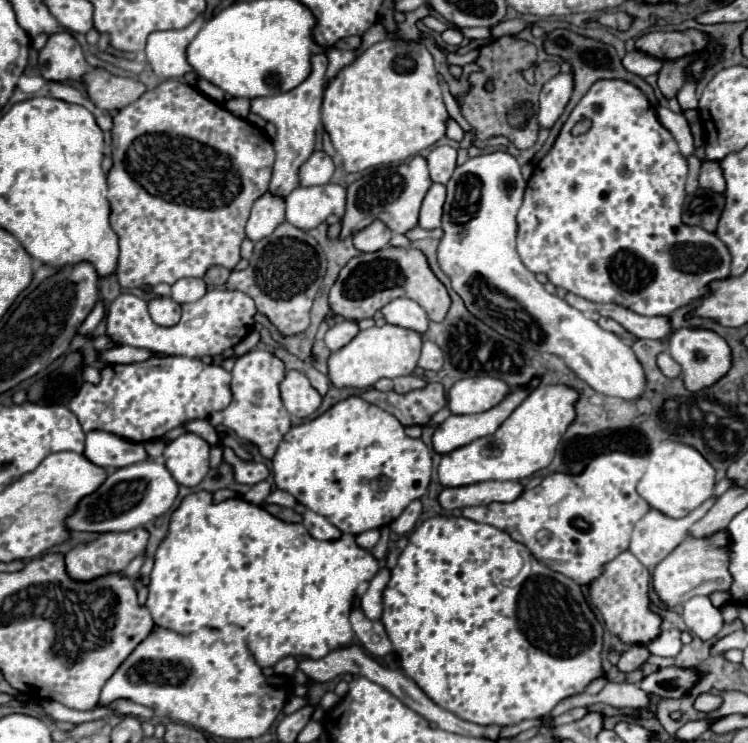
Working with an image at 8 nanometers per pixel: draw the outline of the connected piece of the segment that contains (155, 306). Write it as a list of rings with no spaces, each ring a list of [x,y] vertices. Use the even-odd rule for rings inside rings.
[[[154,298],[148,302],[150,316],[160,326],[176,326],[180,322],[180,304],[170,298]]]

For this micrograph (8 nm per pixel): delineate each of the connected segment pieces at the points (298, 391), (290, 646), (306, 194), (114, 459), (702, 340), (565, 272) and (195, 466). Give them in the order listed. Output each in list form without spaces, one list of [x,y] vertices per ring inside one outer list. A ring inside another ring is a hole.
[[[288,370],[284,380],[280,382],[282,404],[292,416],[306,418],[318,410],[322,396],[310,386],[308,378],[298,370]]]
[[[196,492],[186,496],[172,514],[170,532],[156,550],[146,608],[156,626],[178,634],[188,634],[200,626],[242,626],[248,632],[250,652],[264,668],[274,666],[284,656],[324,658],[328,652],[352,644],[352,628],[348,622],[352,598],[356,586],[374,578],[376,572],[378,560],[370,550],[360,548],[350,534],[342,534],[338,540],[316,540],[304,524],[282,522],[242,498],[212,504],[210,492]]]
[[[340,184],[324,186],[296,186],[286,196],[286,220],[302,230],[316,228],[330,214],[344,214],[346,190]]]
[[[100,430],[86,434],[84,456],[102,468],[124,468],[148,460],[144,444],[130,442],[126,438],[118,438],[110,432]]]
[[[682,328],[682,330],[674,332],[670,342],[668,342],[668,352],[682,366],[682,372],[684,372],[682,380],[684,380],[686,390],[690,390],[690,392],[714,386],[732,368],[732,350],[730,350],[730,346],[726,344],[724,338],[720,338],[716,332],[710,332],[710,330]]]
[[[598,80],[598,82],[594,82],[592,88],[586,92],[586,96],[574,106],[574,110],[568,116],[568,120],[564,122],[554,146],[538,162],[538,166],[534,168],[534,172],[528,180],[528,186],[524,192],[524,202],[518,210],[518,236],[516,236],[516,248],[522,254],[524,266],[534,274],[534,278],[544,286],[546,292],[554,291],[554,285],[558,288],[559,282],[564,282],[564,290],[578,294],[578,298],[582,296],[590,302],[614,302],[614,304],[624,306],[636,314],[642,314],[642,316],[664,316],[664,314],[674,312],[676,308],[682,308],[686,304],[700,300],[708,292],[708,284],[712,280],[730,276],[730,252],[716,234],[706,232],[700,226],[686,226],[680,220],[680,206],[682,206],[684,196],[686,196],[686,192],[684,192],[686,172],[688,172],[686,158],[680,154],[676,140],[660,124],[656,110],[650,106],[648,98],[634,84],[624,82],[624,80]],[[584,118],[592,120],[592,128],[582,136],[572,136],[570,130]],[[546,279],[554,284],[551,290],[544,285]]]
[[[184,432],[164,450],[164,464],[172,472],[174,480],[182,486],[196,486],[208,474],[210,444],[198,434]]]

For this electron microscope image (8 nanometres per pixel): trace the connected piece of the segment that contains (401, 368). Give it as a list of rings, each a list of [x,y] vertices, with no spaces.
[[[384,324],[380,328],[372,326],[368,330],[360,330],[350,344],[346,344],[342,350],[334,352],[328,358],[328,376],[330,382],[338,388],[350,386],[366,390],[374,386],[374,382],[380,378],[398,378],[412,374],[420,358],[420,350],[422,350],[422,336],[418,332],[392,324]]]

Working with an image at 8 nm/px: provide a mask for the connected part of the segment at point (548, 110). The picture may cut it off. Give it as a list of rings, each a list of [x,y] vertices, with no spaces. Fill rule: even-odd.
[[[558,74],[550,82],[544,84],[540,92],[540,112],[538,112],[538,124],[540,128],[552,128],[554,122],[564,112],[564,106],[570,100],[574,88],[572,74]]]

